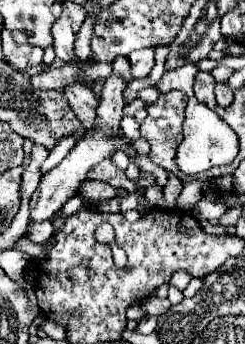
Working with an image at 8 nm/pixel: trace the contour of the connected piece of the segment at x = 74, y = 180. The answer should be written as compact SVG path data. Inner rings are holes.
M111 75L105 79L105 87L103 87L103 93L101 93L101 103L97 107L97 117L95 117L95 127L93 129L87 129L85 137L77 141L77 145L71 149L71 153L57 165L53 167L51 171L47 171L35 193L31 195L31 201L29 201L29 207L31 207L31 221L41 221L41 219L51 219L63 205L67 199L75 197L77 193L77 187L87 179L87 173L99 165L103 159L111 159L117 151L127 151L127 155L139 165L139 169L143 171L151 171L153 163L149 159L149 155L143 155L139 153L131 143L127 143L123 137L121 137L121 119L123 119L123 107L125 107L125 101L123 101L123 89L125 89L125 81L117 75Z

